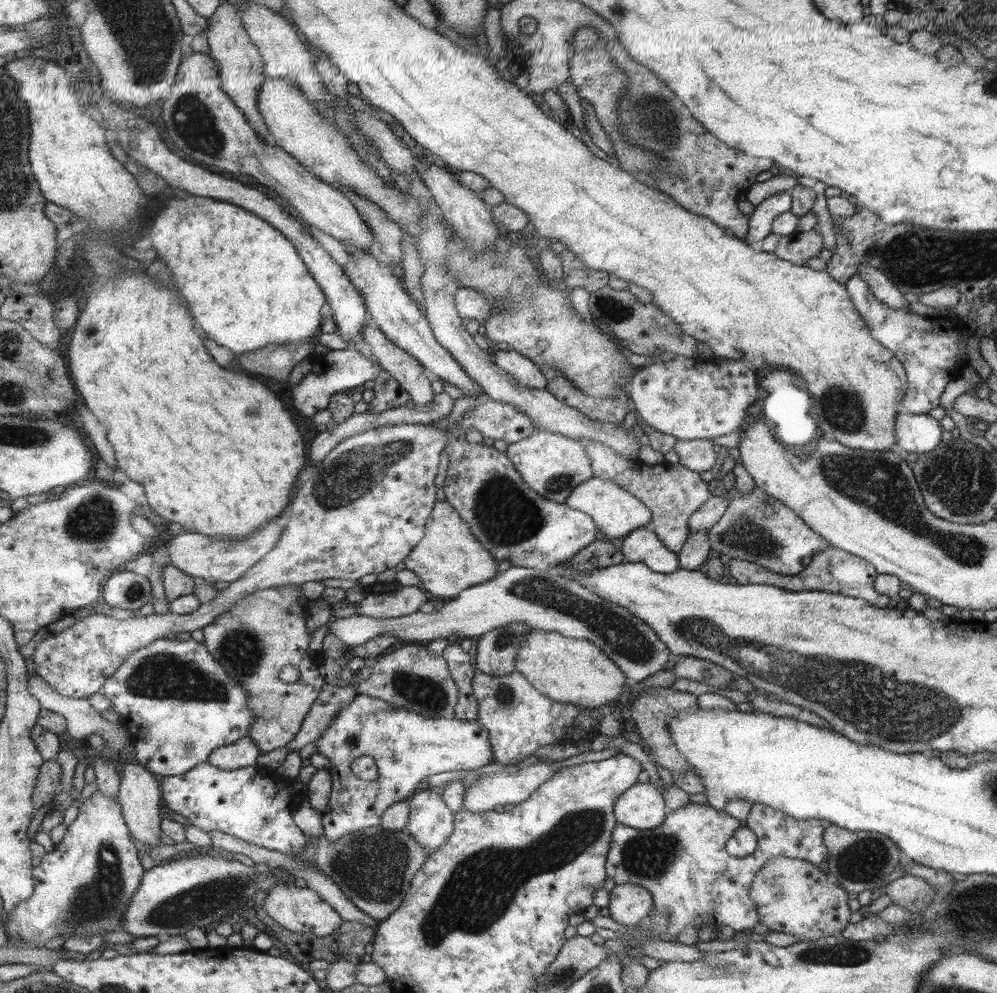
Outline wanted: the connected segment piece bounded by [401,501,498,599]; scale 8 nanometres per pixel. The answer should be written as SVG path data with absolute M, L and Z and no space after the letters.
M440 501L426 521L425 536L414 546L409 556L404 557L401 566L419 576L421 588L427 590L429 594L455 599L463 589L490 581L498 573L497 564L490 551L486 551L482 543L471 534L470 527L463 522L458 511L447 501Z

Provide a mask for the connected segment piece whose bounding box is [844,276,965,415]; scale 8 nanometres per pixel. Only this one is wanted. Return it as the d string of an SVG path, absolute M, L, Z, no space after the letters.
M859 276L845 282L847 294L865 320L870 334L878 339L887 350L894 353L906 371L909 384L902 398L900 410L913 415L925 414L939 407L941 393L945 385L959 376L959 369L965 365L960 357L961 348L957 338L964 329L963 319L951 320L945 316L924 317L907 308L894 310L880 299L876 299L868 284Z

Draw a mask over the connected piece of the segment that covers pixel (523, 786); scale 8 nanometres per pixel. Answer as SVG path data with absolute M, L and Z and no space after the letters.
M542 760L542 762L519 769L511 774L504 770L480 774L478 779L466 788L462 809L475 814L476 812L493 811L497 807L503 809L503 804L517 805L525 801L535 789L541 786L542 782L548 781L551 775L554 775L557 768L549 767L551 763L553 762Z

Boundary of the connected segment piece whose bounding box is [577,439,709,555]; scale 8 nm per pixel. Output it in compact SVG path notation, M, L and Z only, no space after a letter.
M587 439L577 441L585 447L593 476L617 483L626 491L630 491L635 498L640 499L651 510L650 522L653 524L654 533L676 555L681 552L686 538L691 533L688 526L690 514L709 498L707 484L699 477L699 472L687 470L687 467L679 464L665 462L647 465L640 460L620 457L620 454L603 443Z

